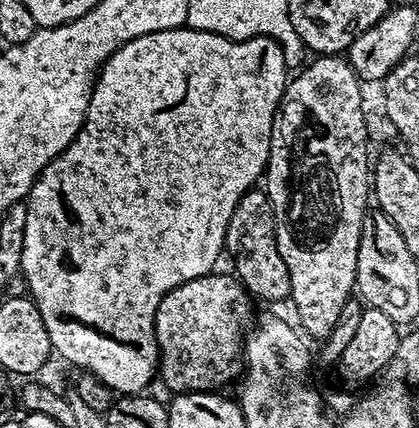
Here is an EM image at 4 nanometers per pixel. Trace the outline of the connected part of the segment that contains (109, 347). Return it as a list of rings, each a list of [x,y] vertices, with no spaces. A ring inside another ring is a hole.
[[[187,26],[171,28],[170,30],[158,30],[154,34],[142,34],[138,38],[134,38],[130,42],[123,44],[104,63],[104,67],[100,69],[97,75],[96,83],[92,85],[92,97],[88,103],[86,118],[84,119],[84,124],[80,127],[80,133],[76,135],[74,142],[70,142],[70,146],[66,146],[66,150],[62,154],[58,154],[58,158],[54,158],[40,171],[40,176],[34,182],[34,186],[28,191],[26,197],[28,206],[26,210],[26,238],[22,238],[22,262],[20,263],[19,275],[23,276],[27,284],[27,295],[38,306],[38,314],[42,314],[42,322],[46,322],[46,334],[50,334],[52,351],[68,360],[69,365],[73,369],[94,374],[107,388],[112,389],[113,393],[116,394],[143,393],[147,389],[144,387],[151,382],[152,376],[154,380],[158,372],[158,361],[160,359],[160,351],[156,345],[156,315],[158,314],[158,306],[162,302],[162,298],[166,298],[166,294],[170,294],[170,290],[174,290],[194,278],[207,276],[215,269],[212,267],[219,262],[220,252],[222,256],[226,248],[224,239],[226,238],[228,223],[230,222],[230,214],[234,214],[234,206],[238,206],[238,202],[242,197],[257,187],[256,179],[259,176],[261,179],[265,175],[268,167],[268,155],[270,154],[270,142],[272,141],[272,123],[280,107],[280,101],[284,98],[284,88],[288,85],[289,79],[290,66],[285,62],[284,52],[280,48],[280,43],[276,40],[271,40],[268,36],[255,36],[249,40],[231,40],[213,32],[203,32],[197,28],[189,28]]]

